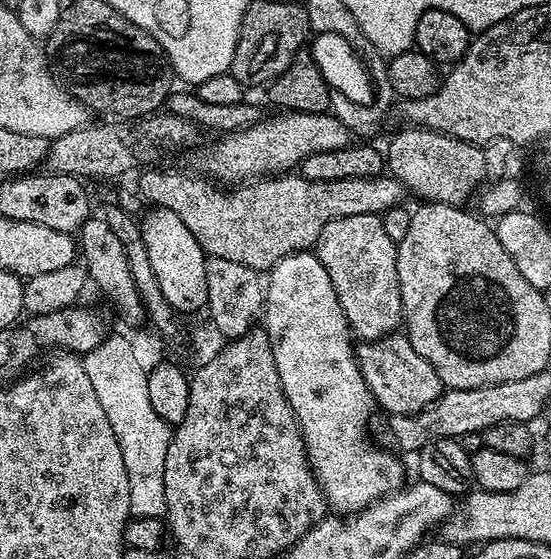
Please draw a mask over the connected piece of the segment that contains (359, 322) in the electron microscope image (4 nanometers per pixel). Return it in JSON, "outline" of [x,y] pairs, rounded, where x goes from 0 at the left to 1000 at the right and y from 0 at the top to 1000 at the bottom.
{"outline":[[[684,385],[612,388],[612,395],[597,395],[597,403],[583,410],[583,424],[575,424],[572,433],[572,458],[579,462],[583,474],[590,474],[590,488],[597,488],[597,503],[604,503],[604,517],[612,524],[612,538],[619,538],[630,581],[653,608],[697,606],[702,599],[719,597],[731,578],[728,510],[721,503],[719,440],[721,435],[699,417],[699,406]]]}

